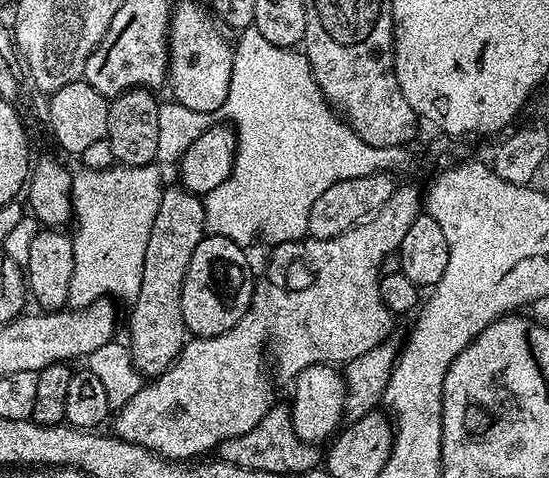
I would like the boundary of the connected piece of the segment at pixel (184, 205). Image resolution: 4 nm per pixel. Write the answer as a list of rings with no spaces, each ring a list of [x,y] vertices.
[[[165,188],[159,203],[159,212],[151,227],[147,241],[146,255],[143,259],[142,283],[137,297],[131,302],[133,315],[129,318],[129,340],[127,347],[133,358],[134,368],[139,370],[146,379],[156,380],[173,367],[177,357],[187,341],[187,331],[183,320],[183,280],[187,276],[187,268],[191,264],[191,252],[195,252],[199,240],[205,237],[205,204],[198,195],[184,188]]]

